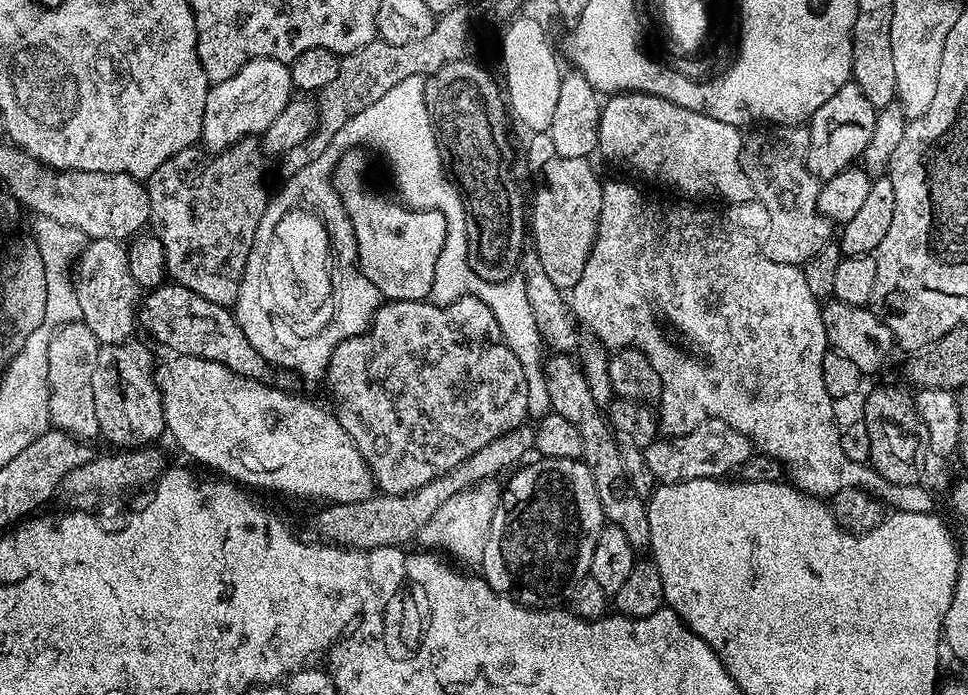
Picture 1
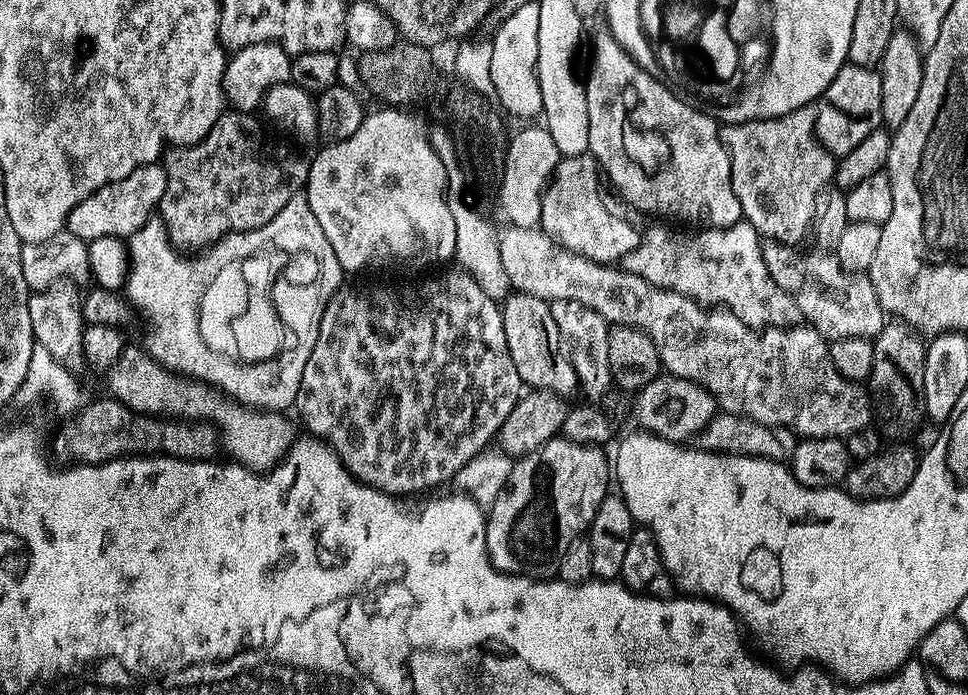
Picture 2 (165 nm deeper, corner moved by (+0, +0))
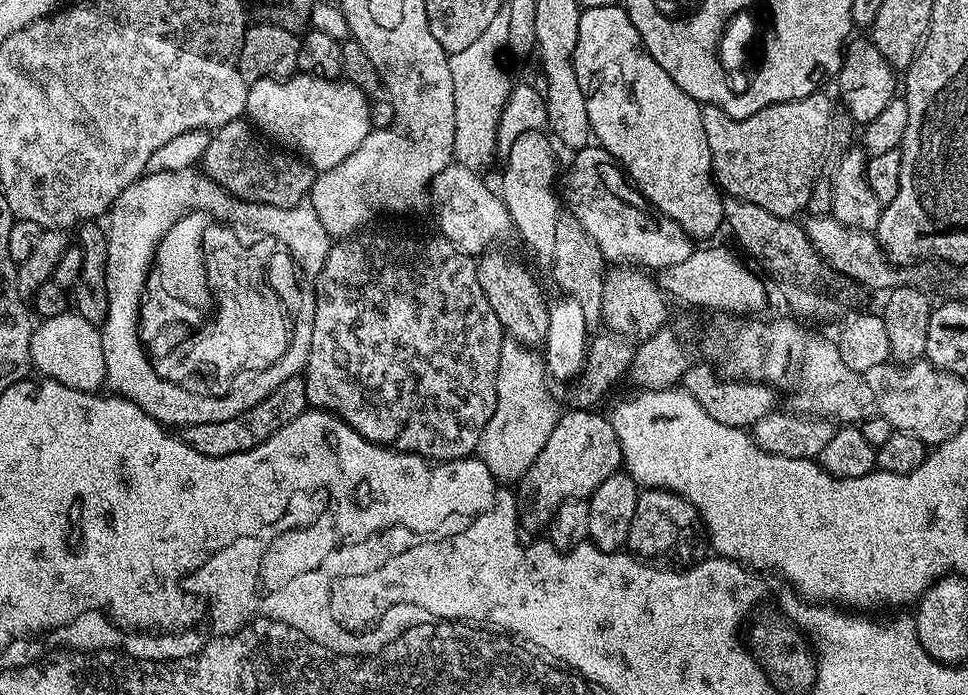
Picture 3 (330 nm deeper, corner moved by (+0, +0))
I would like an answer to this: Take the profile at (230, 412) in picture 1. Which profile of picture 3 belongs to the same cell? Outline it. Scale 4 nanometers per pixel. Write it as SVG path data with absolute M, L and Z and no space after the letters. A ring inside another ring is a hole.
M66 310L49 320L41 319L33 327L30 338L32 368L41 377L56 380L62 386L70 386L83 392L97 391L106 380L100 328L79 316L75 310Z

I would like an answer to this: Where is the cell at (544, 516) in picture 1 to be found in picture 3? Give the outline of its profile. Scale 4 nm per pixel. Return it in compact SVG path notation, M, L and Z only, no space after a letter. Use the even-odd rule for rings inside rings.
M596 410L571 411L565 416L563 413L557 419L550 438L546 438L546 446L542 446L538 458L534 458L534 462L524 471L524 475L518 481L515 493L520 523L525 529L543 529L563 500L583 500L591 496L592 491L598 486L602 486L602 482L606 482L606 478L610 478L610 474L621 471L620 439L614 430L611 419L607 415L599 416L599 411Z

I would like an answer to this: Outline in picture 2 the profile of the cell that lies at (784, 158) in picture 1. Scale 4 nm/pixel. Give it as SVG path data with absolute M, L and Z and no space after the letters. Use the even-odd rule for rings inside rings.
M807 104L785 116L724 124L720 129L720 140L728 149L732 189L734 194L738 194L738 202L744 211L743 219L756 227L765 241L799 245L799 240L809 235L822 204L822 193L836 175L837 161L820 145L816 136L816 104Z

